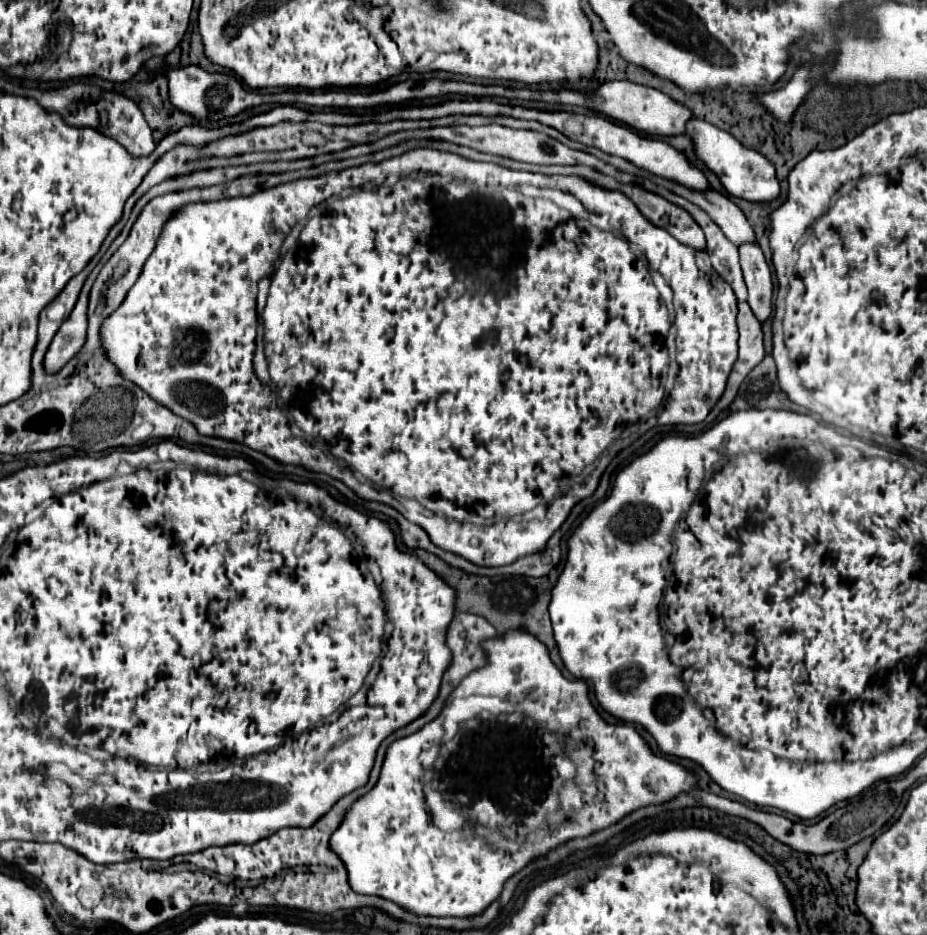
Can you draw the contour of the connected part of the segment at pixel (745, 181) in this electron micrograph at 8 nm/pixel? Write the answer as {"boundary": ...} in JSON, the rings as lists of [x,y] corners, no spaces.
{"boundary":[[[694,118],[694,122],[690,122],[688,136],[694,142],[694,150],[696,150],[698,158],[720,178],[722,186],[728,190],[730,196],[744,198],[748,202],[772,202],[778,198],[780,184],[776,178],[776,170],[760,152],[748,150],[734,136],[730,136],[724,130],[712,126],[704,120],[698,120],[698,118]]]}

